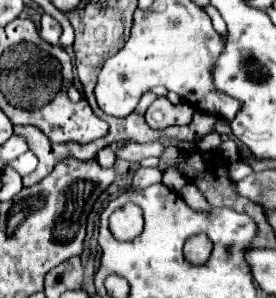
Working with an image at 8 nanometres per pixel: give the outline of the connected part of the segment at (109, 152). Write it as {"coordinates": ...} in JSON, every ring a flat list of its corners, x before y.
{"coordinates":[[113,142,113,144,109,144,107,148,103,148,103,150,97,154,97,162,103,164,103,166,113,166,115,160,117,160,115,150,117,150,117,146,123,146,123,144,125,144,125,142]]}

